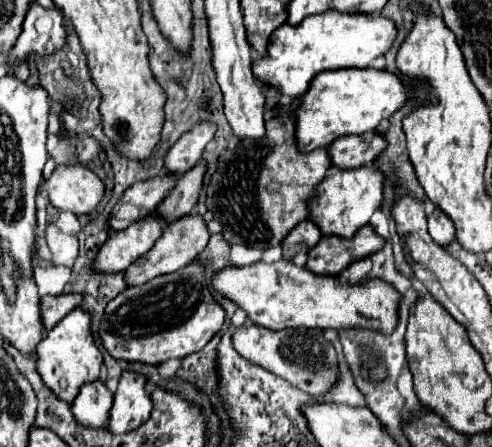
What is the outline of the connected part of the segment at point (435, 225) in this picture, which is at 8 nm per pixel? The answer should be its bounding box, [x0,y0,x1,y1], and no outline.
[429,209,455,245]

